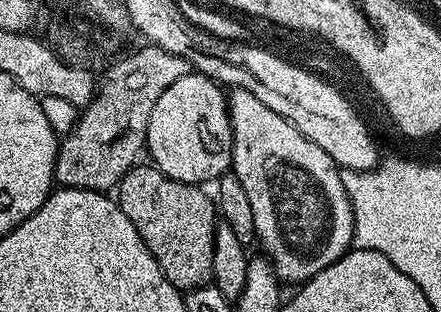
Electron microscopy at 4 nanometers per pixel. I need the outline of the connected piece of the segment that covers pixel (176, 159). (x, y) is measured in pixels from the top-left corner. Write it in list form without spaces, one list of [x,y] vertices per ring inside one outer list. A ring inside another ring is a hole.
[[[198,72],[173,80],[161,92],[157,104],[153,104],[153,116],[149,116],[145,150],[151,153],[150,161],[165,177],[178,182],[208,184],[231,170],[233,136],[227,99],[220,83]]]

